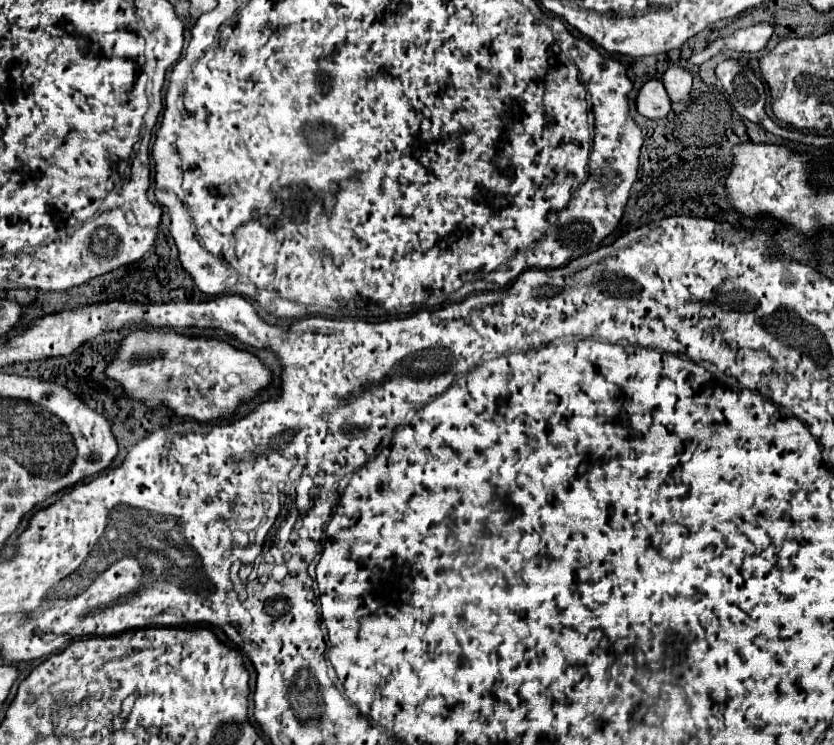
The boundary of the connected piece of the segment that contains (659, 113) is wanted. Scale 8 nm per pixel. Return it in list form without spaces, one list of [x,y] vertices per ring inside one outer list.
[[[652,79],[652,81],[644,83],[642,89],[638,91],[636,107],[638,107],[638,113],[648,119],[664,119],[672,109],[672,101],[670,101],[662,81]]]

